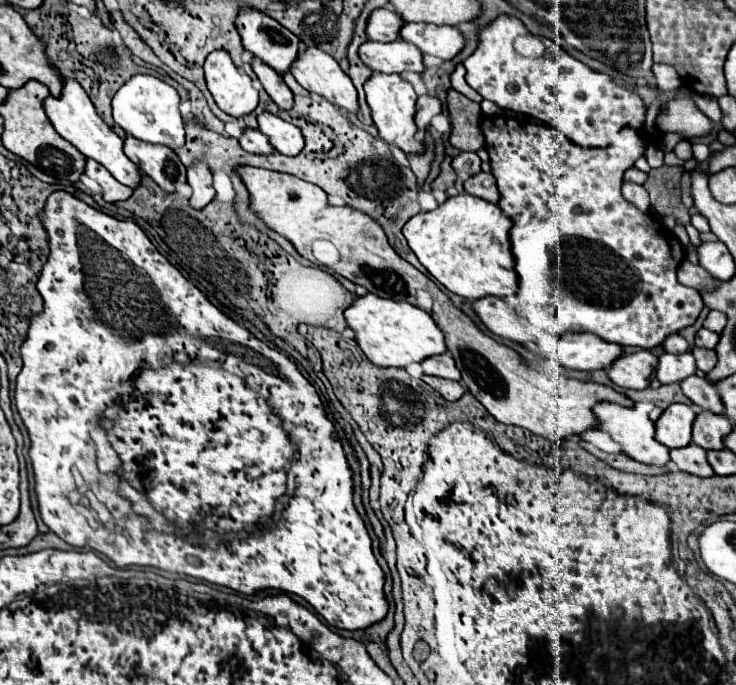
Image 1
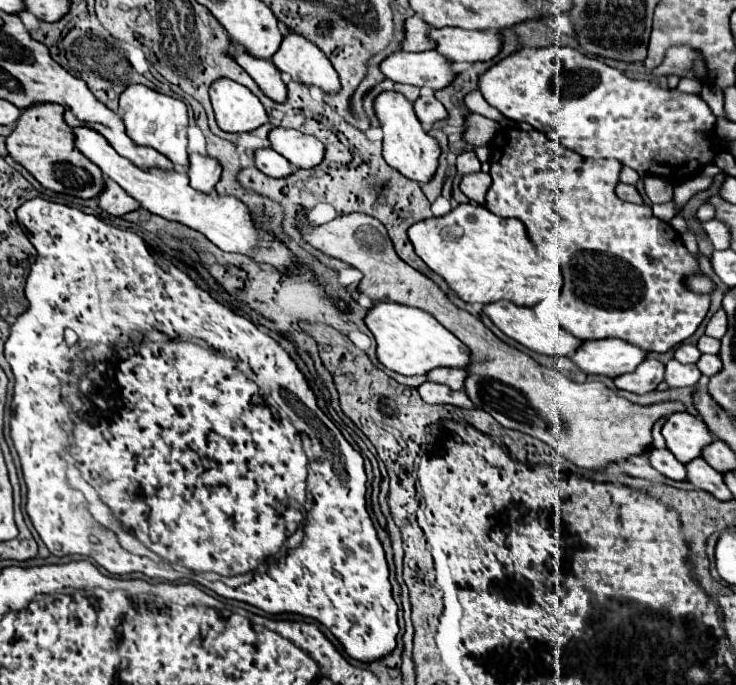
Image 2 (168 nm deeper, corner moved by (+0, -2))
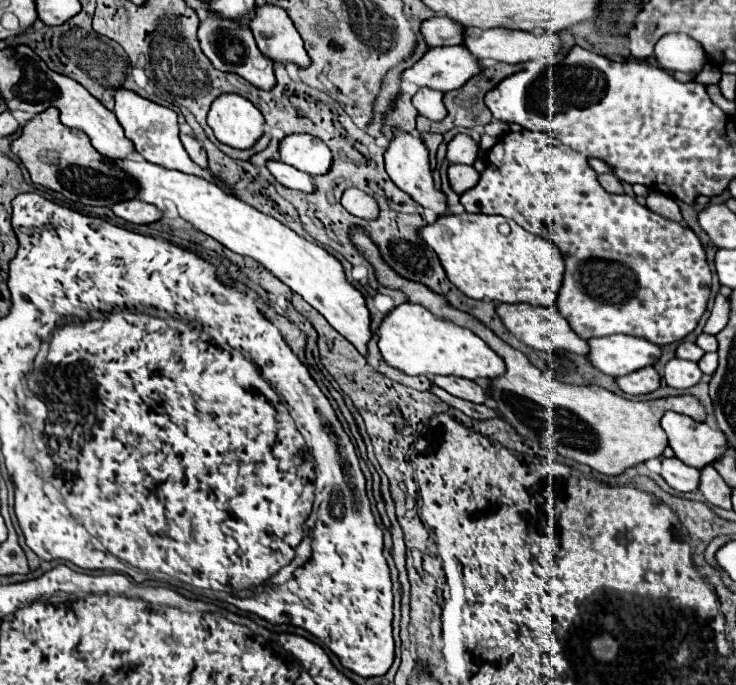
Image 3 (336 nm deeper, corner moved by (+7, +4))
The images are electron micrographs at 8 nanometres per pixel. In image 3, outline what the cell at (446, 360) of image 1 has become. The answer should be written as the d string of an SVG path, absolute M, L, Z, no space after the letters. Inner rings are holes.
M435 376L433 384L443 388L445 392L457 396L457 398L463 398L463 400L469 400L469 402L475 402L475 404L485 404L489 400L489 394L479 384L475 384L471 380L457 380L457 378L447 378L447 376Z

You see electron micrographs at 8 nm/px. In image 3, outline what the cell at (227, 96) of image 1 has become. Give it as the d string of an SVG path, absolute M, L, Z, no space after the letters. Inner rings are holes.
M237 94L219 96L209 110L207 122L219 142L239 150L253 148L263 136L265 124L261 112Z

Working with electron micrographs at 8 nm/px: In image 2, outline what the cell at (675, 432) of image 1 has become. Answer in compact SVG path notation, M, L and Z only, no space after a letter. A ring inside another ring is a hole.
M674 412L662 426L662 436L668 450L682 462L690 462L702 454L702 448L712 442L712 432L700 416L688 412Z

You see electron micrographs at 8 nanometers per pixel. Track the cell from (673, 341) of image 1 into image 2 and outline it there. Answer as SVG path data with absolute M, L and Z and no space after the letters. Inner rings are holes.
M684 342L684 344L680 344L680 346L674 350L674 358L676 358L678 362L684 362L684 364L696 362L696 360L700 358L700 350L698 350L696 346Z

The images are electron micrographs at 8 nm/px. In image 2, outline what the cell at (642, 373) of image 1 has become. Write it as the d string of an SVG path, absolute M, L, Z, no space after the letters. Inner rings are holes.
M646 358L634 372L616 376L614 384L620 390L628 390L634 394L646 394L646 392L656 390L662 378L664 378L664 364L654 358Z

